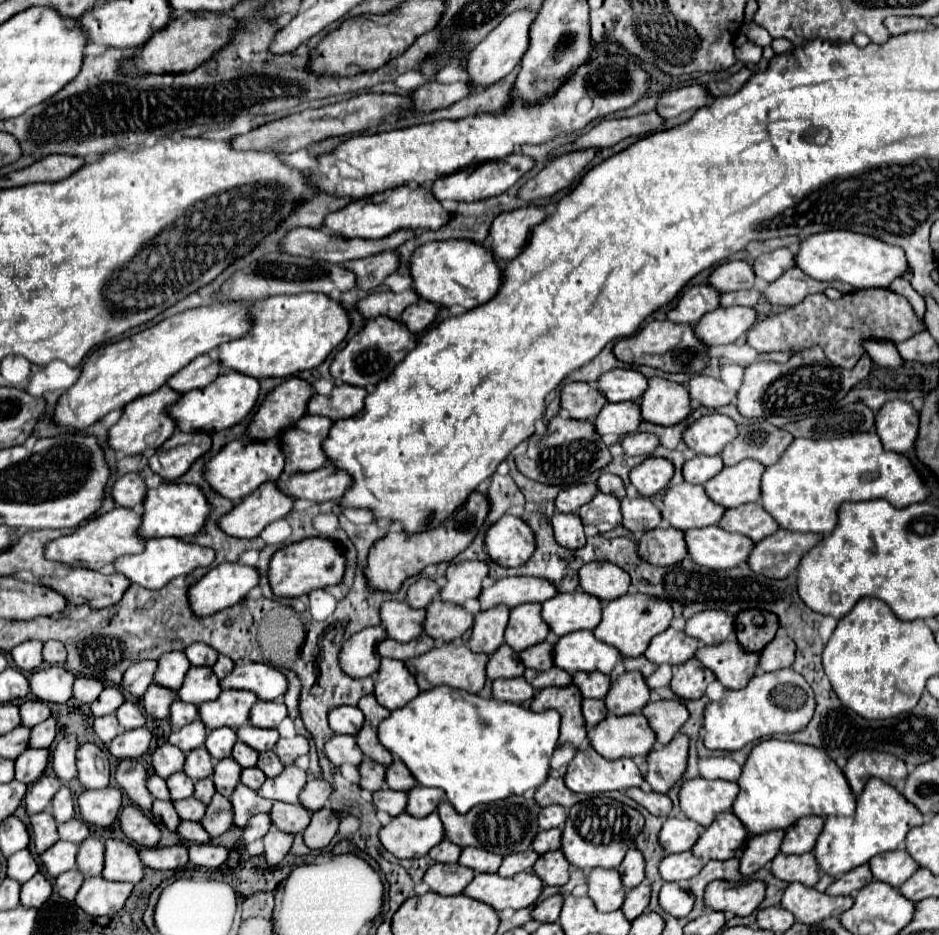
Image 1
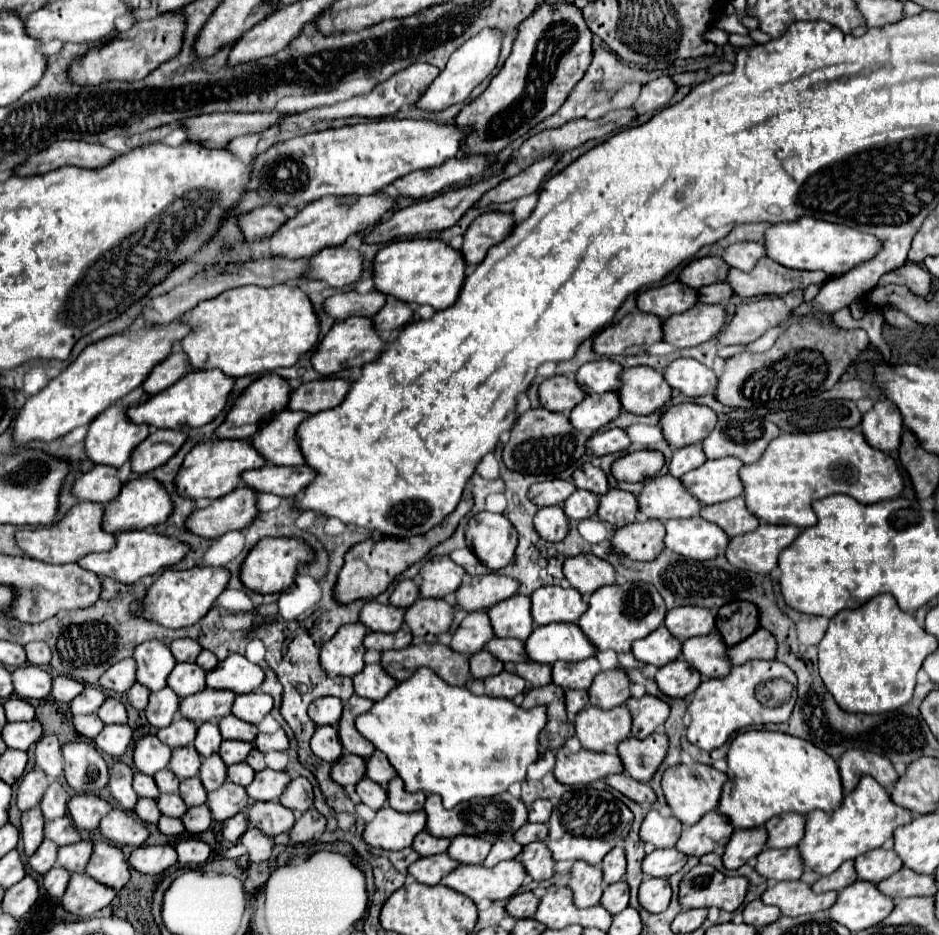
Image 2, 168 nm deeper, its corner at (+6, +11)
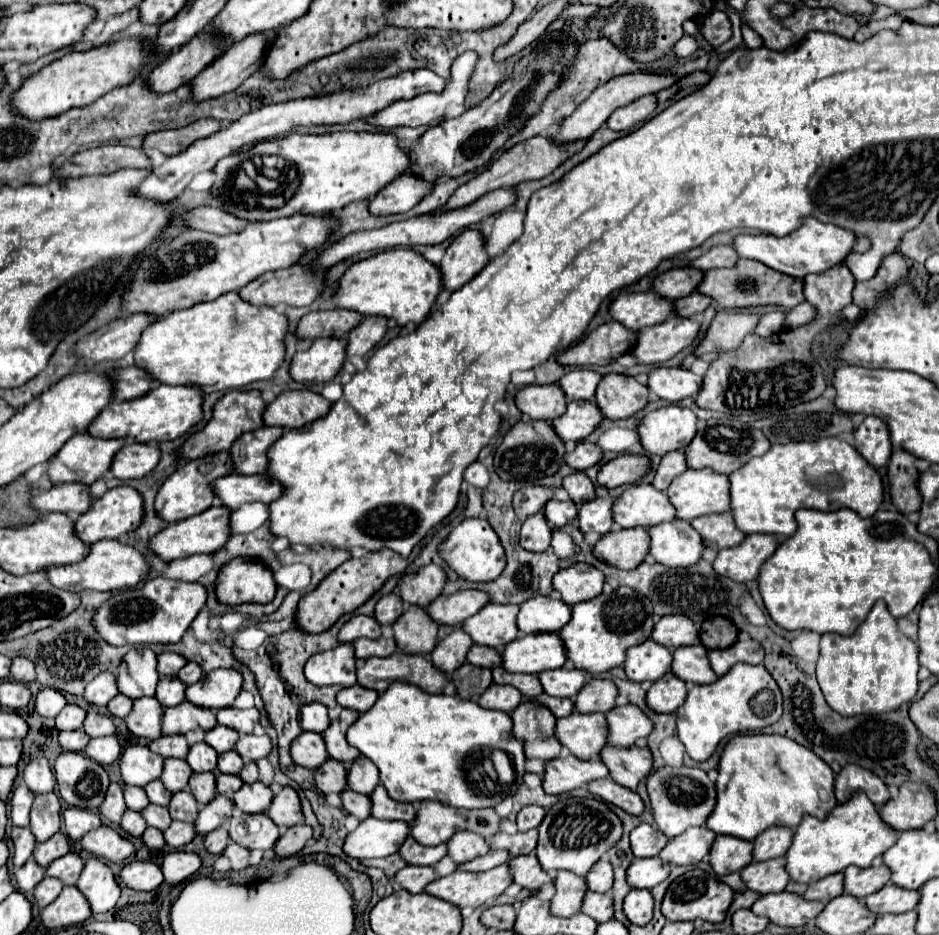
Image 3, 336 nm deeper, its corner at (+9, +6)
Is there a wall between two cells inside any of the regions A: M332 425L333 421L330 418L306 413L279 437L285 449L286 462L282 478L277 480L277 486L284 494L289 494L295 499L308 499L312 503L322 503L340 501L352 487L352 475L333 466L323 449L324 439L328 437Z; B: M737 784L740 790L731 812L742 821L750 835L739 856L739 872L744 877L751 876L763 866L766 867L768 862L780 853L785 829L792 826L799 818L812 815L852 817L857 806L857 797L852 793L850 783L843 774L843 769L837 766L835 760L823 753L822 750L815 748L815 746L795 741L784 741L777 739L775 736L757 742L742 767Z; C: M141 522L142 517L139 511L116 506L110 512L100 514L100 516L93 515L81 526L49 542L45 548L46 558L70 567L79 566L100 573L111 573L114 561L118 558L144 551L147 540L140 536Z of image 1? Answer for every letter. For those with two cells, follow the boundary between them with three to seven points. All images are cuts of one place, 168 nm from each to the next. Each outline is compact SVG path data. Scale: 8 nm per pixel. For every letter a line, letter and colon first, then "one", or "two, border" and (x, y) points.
A: two, border (329, 462), (311, 471), (294, 473), (287, 478), (282, 478)
B: two, border (784, 829), (773, 829), (750, 836)
C: one

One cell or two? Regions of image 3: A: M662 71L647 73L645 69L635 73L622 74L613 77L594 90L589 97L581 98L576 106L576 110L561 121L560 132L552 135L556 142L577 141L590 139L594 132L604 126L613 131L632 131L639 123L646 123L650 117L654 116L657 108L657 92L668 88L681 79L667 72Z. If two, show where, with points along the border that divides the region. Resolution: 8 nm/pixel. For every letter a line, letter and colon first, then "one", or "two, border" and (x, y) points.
A: two, border (655, 94), (642, 95), (626, 105), (618, 107), (608, 117), (605, 125)

